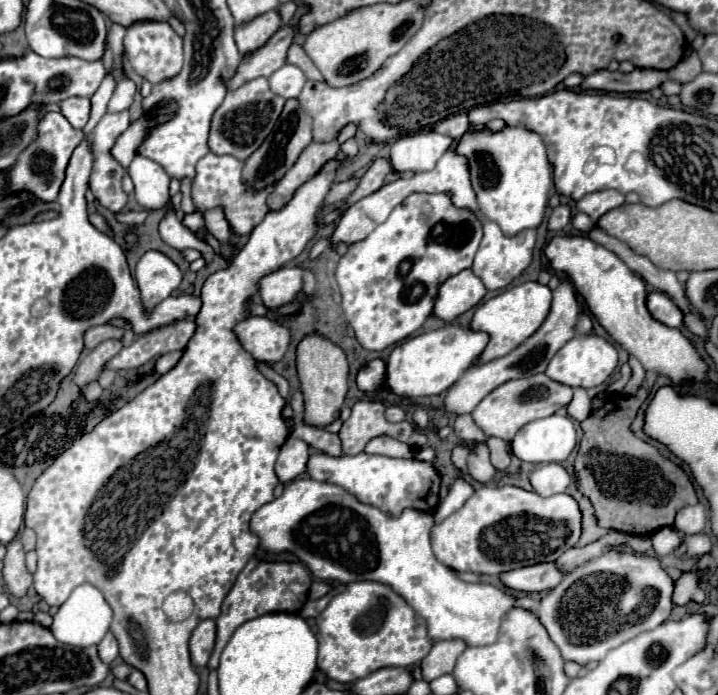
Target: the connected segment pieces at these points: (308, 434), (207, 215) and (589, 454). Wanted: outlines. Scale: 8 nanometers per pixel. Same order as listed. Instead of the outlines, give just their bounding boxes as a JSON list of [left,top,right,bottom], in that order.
[[283,406,343,456],[203,208,229,244],[575,388,697,534]]

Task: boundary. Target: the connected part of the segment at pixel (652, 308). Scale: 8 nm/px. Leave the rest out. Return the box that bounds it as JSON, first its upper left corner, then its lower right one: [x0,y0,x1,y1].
[647,292,683,328]

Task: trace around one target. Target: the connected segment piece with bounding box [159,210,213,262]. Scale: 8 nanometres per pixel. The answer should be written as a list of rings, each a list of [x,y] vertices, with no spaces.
[[[167,210],[165,218],[161,220],[161,224],[159,224],[159,234],[161,234],[163,242],[167,242],[169,246],[173,246],[173,248],[177,248],[177,250],[195,248],[195,250],[201,250],[201,252],[203,252],[203,258],[205,258],[207,262],[213,260],[213,248],[207,246],[205,242],[197,240],[195,234],[193,234],[191,230],[187,230],[187,228],[177,220],[177,216],[175,216],[171,210]]]

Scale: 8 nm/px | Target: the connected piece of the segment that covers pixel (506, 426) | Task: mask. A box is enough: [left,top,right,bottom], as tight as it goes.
[471,374,573,442]

